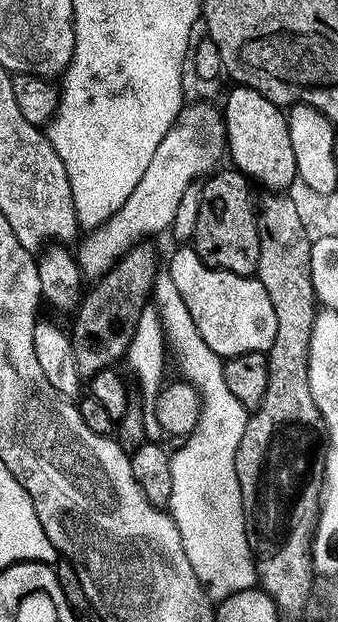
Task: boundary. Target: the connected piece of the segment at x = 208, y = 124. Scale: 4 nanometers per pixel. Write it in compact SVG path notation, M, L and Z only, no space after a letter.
M185 103L176 116L176 123L162 142L158 142L158 150L154 150L154 158L150 158L150 166L146 166L146 174L138 178L138 186L134 186L130 198L126 198L123 206L106 223L91 229L80 249L75 250L74 257L81 273L91 278L104 276L110 266L114 266L116 260L135 244L154 237L155 232L167 233L174 222L182 194L190 185L207 177L221 163L220 159L225 159L227 147L223 111L217 105L215 108L212 104Z

